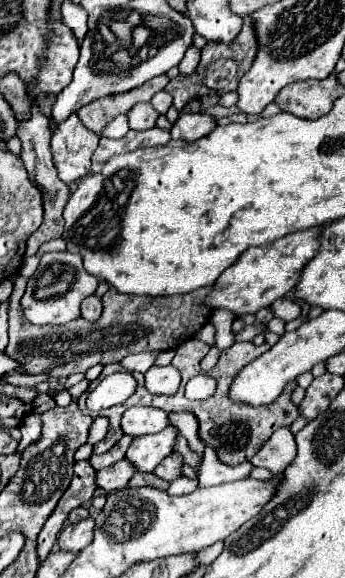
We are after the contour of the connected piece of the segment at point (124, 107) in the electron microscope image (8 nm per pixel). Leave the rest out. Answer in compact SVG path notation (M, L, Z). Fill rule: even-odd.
M165 74L155 76L153 80L145 82L141 88L135 88L135 90L129 90L129 92L123 94L105 96L105 98L99 98L99 100L95 100L95 102L79 108L77 110L77 116L81 118L81 122L91 132L95 132L97 136L101 136L103 134L103 128L117 114L129 112L137 102L149 102L151 96L157 94L159 90L163 90L167 82L169 82L169 78Z

